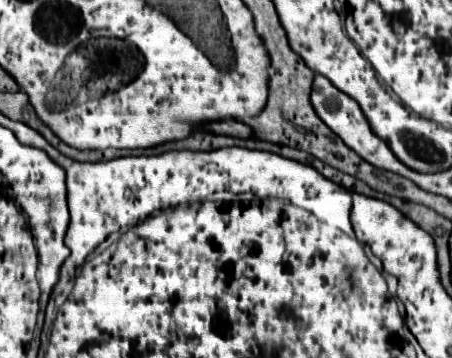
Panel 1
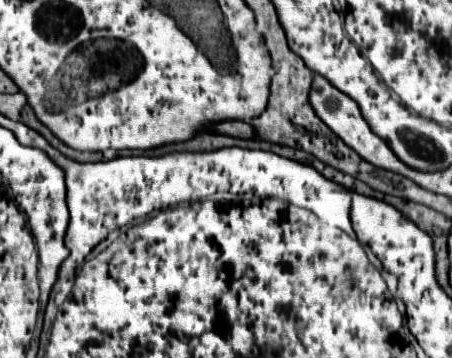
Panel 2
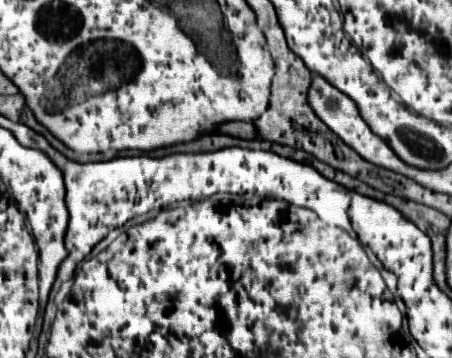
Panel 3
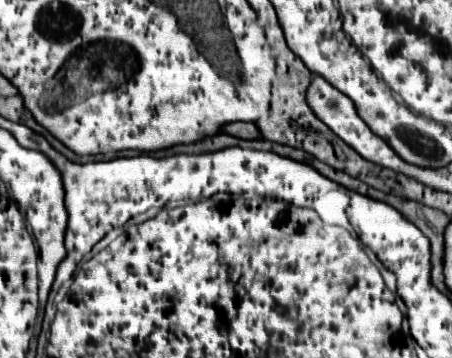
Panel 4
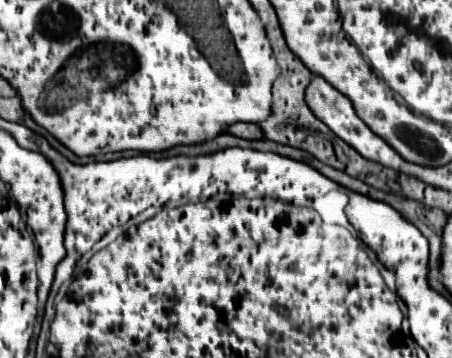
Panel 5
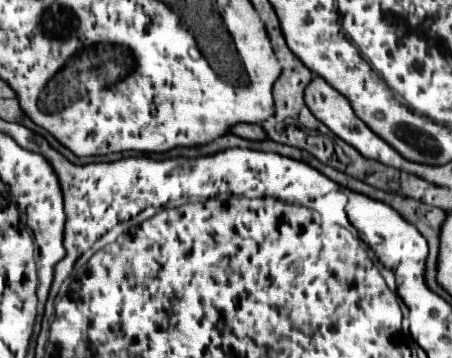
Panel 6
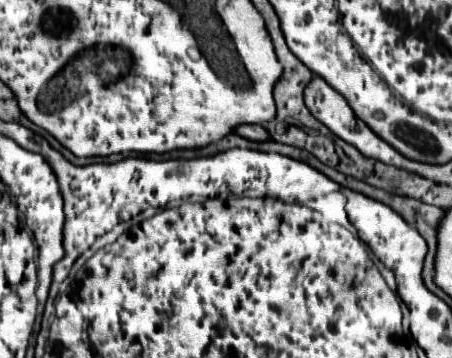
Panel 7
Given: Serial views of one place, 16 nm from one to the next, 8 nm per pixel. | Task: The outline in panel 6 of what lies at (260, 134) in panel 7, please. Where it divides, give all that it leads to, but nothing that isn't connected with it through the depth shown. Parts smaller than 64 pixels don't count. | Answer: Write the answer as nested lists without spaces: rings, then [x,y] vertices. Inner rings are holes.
[[[234,124],[230,128],[230,132],[240,138],[246,138],[246,140],[264,140],[266,138],[264,130],[258,124]]]

